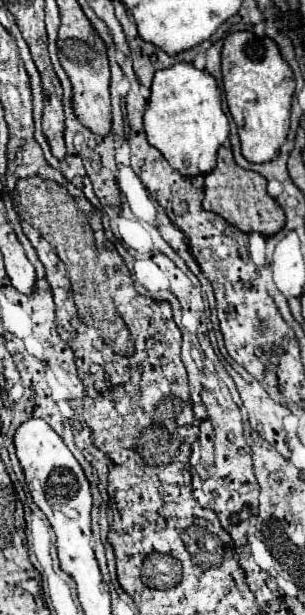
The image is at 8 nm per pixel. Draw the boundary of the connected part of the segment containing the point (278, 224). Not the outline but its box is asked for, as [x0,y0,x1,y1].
[202,146,284,236]

